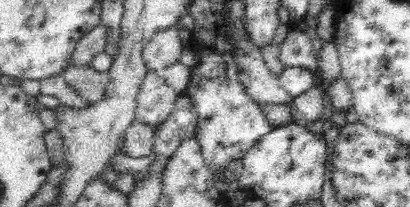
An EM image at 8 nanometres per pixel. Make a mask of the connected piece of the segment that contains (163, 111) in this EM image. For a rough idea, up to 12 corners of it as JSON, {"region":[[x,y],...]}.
{"region":[[156,71],[137,94],[137,119],[152,132],[179,94]]}

